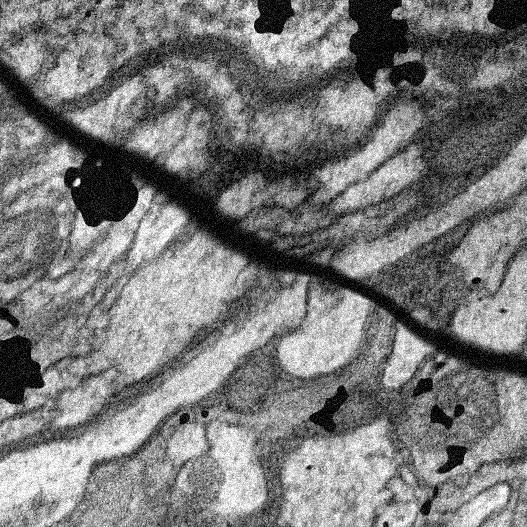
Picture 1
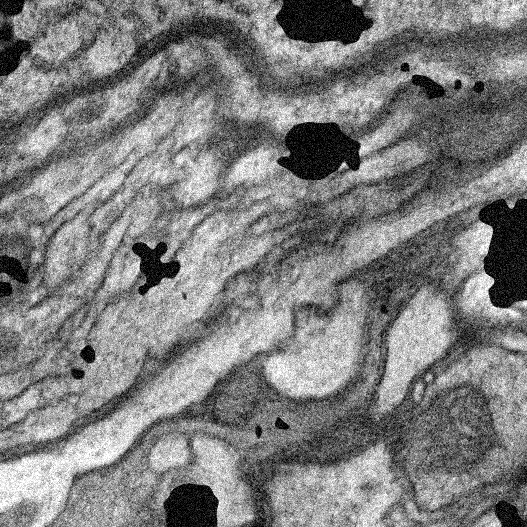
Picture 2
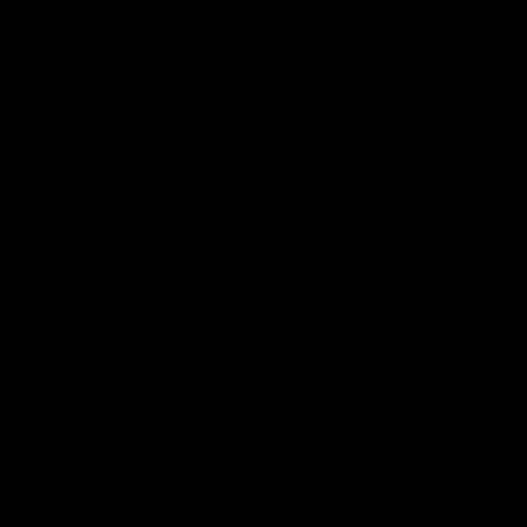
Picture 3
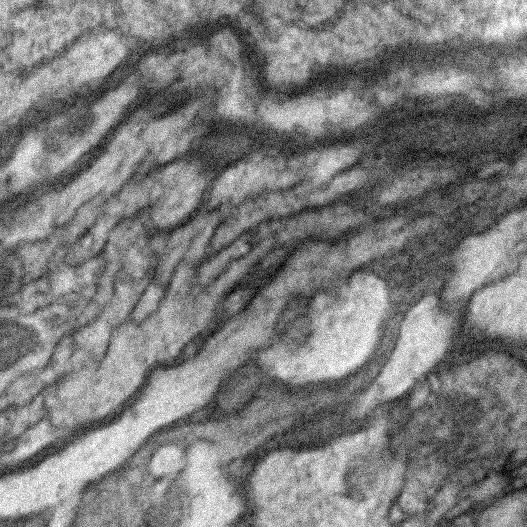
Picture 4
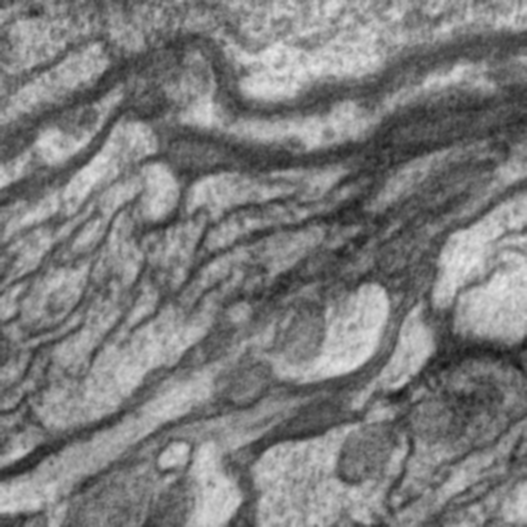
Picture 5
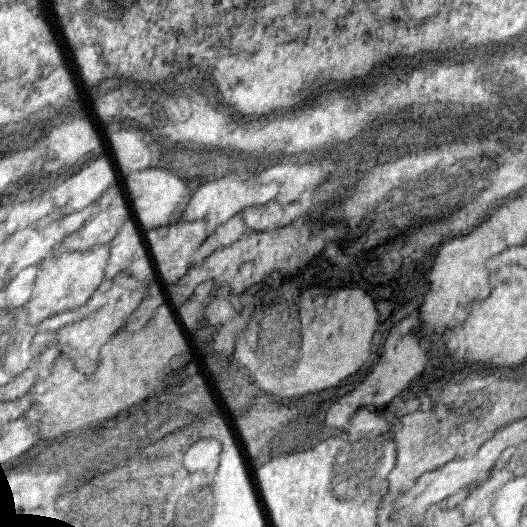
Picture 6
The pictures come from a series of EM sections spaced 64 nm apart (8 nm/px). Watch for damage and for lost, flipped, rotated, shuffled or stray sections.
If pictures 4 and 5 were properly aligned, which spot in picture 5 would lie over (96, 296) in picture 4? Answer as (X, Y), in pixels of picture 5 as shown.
(86, 298)

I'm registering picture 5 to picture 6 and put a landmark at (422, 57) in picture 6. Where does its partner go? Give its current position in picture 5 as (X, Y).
(437, 56)

